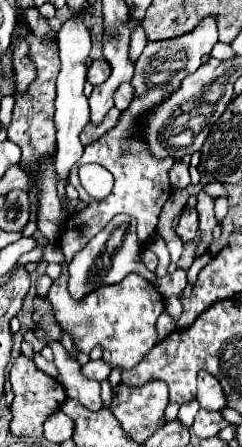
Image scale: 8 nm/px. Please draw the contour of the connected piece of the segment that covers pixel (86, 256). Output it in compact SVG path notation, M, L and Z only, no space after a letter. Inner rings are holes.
M116 215L82 251L80 255L74 255L70 261L70 293L74 297L84 297L90 293L90 289L96 289L98 285L112 285L122 281L130 271L140 273L148 281L156 281L156 277L144 267L140 259L138 249L138 237L136 237L136 221L130 215Z

